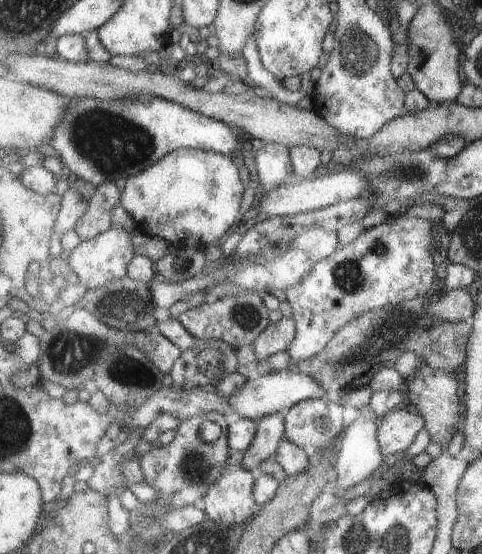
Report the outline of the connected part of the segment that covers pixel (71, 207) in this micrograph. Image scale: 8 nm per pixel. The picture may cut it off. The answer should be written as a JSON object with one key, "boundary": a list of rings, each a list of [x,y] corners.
{"boundary":[[[76,179],[70,183],[70,189],[62,201],[62,211],[58,215],[58,223],[54,223],[54,239],[62,239],[68,231],[76,231],[78,219],[88,209],[88,199],[96,193],[96,187],[88,181]]]}

